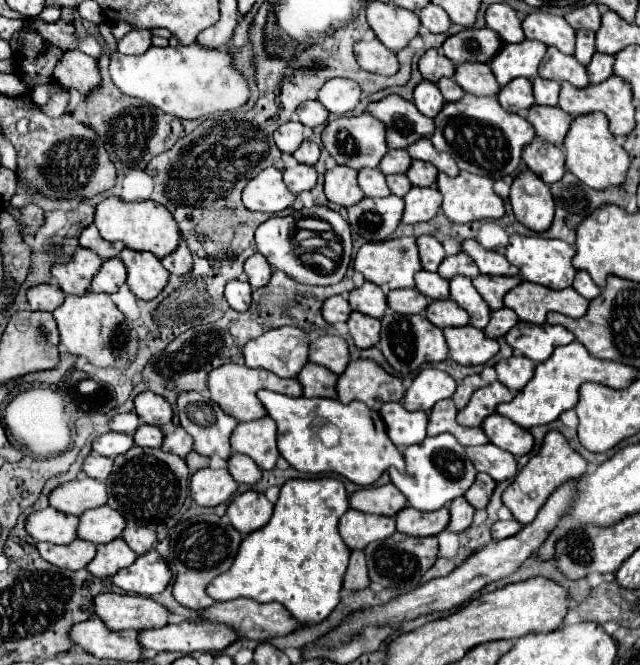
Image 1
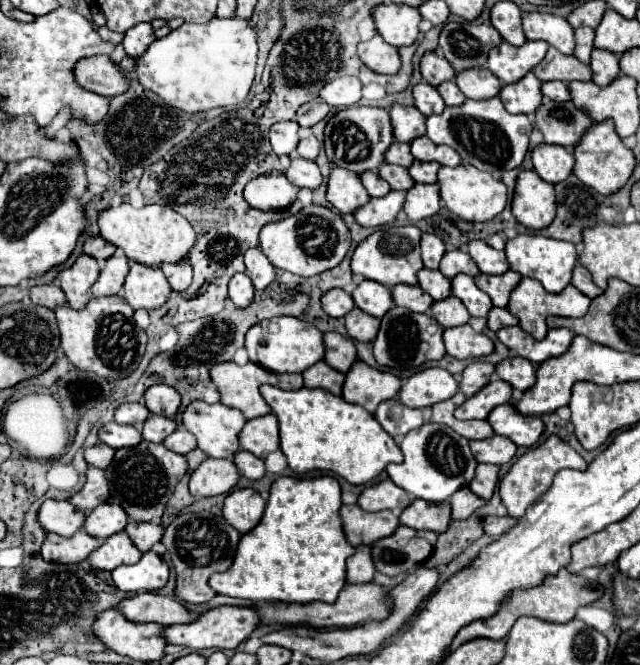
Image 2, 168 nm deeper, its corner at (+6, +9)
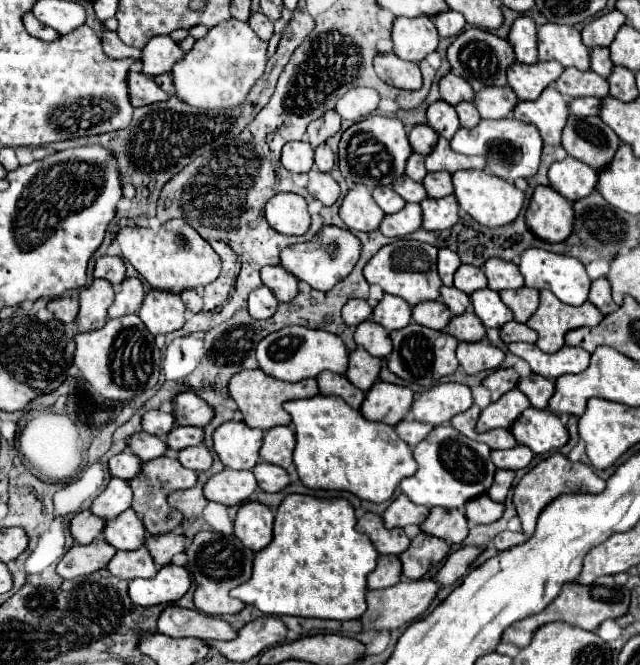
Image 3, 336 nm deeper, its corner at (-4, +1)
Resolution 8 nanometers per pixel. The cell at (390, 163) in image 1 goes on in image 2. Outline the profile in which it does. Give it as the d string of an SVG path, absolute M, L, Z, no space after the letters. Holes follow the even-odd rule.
M395 141L389 151L387 151L387 163L393 163L393 165L401 165L401 167L411 167L413 165L413 155L411 155L411 147L409 143L399 143Z

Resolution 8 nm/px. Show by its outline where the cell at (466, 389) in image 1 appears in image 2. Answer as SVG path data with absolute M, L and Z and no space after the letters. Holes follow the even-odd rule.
M475 361L475 363L467 365L467 369L463 371L463 379L459 383L459 389L467 397L473 397L477 391L481 391L489 383L493 371L495 371L495 365L491 365L487 361Z

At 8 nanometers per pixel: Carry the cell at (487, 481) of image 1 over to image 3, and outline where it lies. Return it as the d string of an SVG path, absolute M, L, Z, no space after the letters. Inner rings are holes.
M497 469L497 473L495 473L495 481L493 481L491 489L487 491L487 495L489 495L493 501L505 501L507 493L509 493L509 489L511 489L513 477L515 477L513 471Z

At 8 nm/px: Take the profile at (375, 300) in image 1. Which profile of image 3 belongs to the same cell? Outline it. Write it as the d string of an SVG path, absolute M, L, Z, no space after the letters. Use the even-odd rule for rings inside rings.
M385 293L373 309L373 321L383 325L387 331L407 327L407 323L411 323L411 305L395 295Z

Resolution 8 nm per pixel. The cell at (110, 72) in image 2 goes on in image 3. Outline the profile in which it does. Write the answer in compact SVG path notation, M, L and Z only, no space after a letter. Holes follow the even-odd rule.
M129 71L127 75L127 89L129 89L129 101L133 107L143 107L147 103L163 101L167 99L167 93L155 85L153 77L147 77L143 73Z

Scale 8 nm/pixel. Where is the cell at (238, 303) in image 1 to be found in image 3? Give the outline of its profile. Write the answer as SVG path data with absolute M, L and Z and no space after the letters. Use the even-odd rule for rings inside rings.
M265 285L249 293L249 313L255 319L269 319L275 313L277 305L279 301L273 297L273 293Z

